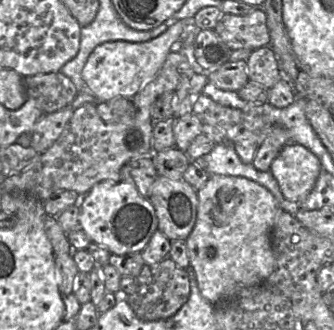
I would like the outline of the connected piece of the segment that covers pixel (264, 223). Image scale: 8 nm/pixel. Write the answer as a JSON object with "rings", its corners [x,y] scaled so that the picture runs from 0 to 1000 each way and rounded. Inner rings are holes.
{"rings":[[[629,530],[590,600],[587,673],[557,748],[602,894],[650,924],[781,864],[817,827],[826,782],[811,700],[844,633],[793,567],[710,533]]]}

